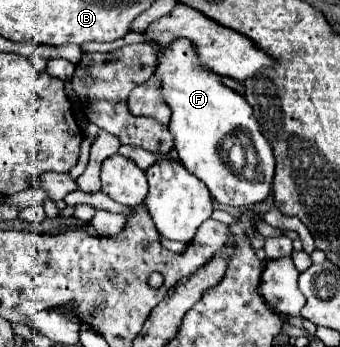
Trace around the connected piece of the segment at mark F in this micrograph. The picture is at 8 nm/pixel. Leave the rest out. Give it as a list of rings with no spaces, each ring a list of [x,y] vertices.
[[[176,40],[168,48],[160,48],[160,64],[156,68],[156,76],[162,80],[160,94],[172,108],[170,118],[170,132],[174,134],[174,148],[180,156],[180,162],[198,176],[206,188],[210,190],[210,196],[226,206],[234,208],[248,208],[262,200],[266,200],[272,194],[272,180],[274,180],[274,154],[270,142],[262,136],[260,124],[254,118],[254,112],[244,96],[236,94],[234,90],[222,86],[222,78],[218,74],[212,74],[204,70],[198,62],[198,56],[194,52],[194,46],[188,40]]]

